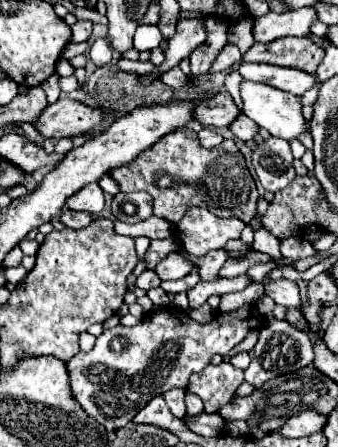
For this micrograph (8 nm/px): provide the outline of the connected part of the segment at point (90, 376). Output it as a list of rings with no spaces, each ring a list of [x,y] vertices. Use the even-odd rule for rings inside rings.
[[[242,305],[240,309],[218,313],[208,323],[196,323],[188,313],[166,307],[164,311],[152,311],[138,325],[106,329],[92,351],[80,351],[66,363],[70,375],[70,391],[78,405],[96,419],[106,431],[118,431],[126,427],[134,415],[146,407],[150,399],[162,395],[168,389],[186,389],[192,373],[202,371],[214,353],[228,355],[248,331],[260,329],[266,319],[258,313],[256,305]]]

